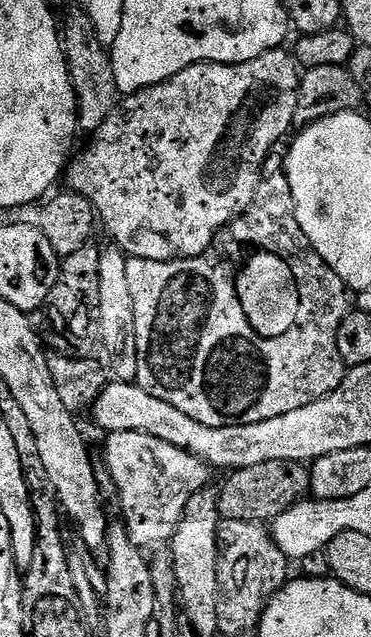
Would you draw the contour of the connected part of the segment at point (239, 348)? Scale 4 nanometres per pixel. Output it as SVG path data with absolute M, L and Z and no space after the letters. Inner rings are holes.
M279 150L272 151L267 157L266 171L262 173L251 205L243 215L226 224L200 256L186 256L183 260L165 262L133 256L125 266L125 274L129 274L129 294L133 296L133 323L137 326L137 374L134 383L153 394L153 398L161 398L161 402L177 406L181 414L189 414L189 418L193 418L193 422L201 422L201 426L237 426L269 422L269 418L281 418L281 414L301 410L301 406L309 406L314 400L337 390L345 375L345 365L337 350L337 330L347 317L353 300L352 297L351 300L347 297L347 283L319 257L317 250L313 250L309 238L305 238L295 217L293 194L289 190L289 178L283 169L284 164L284 153Z

